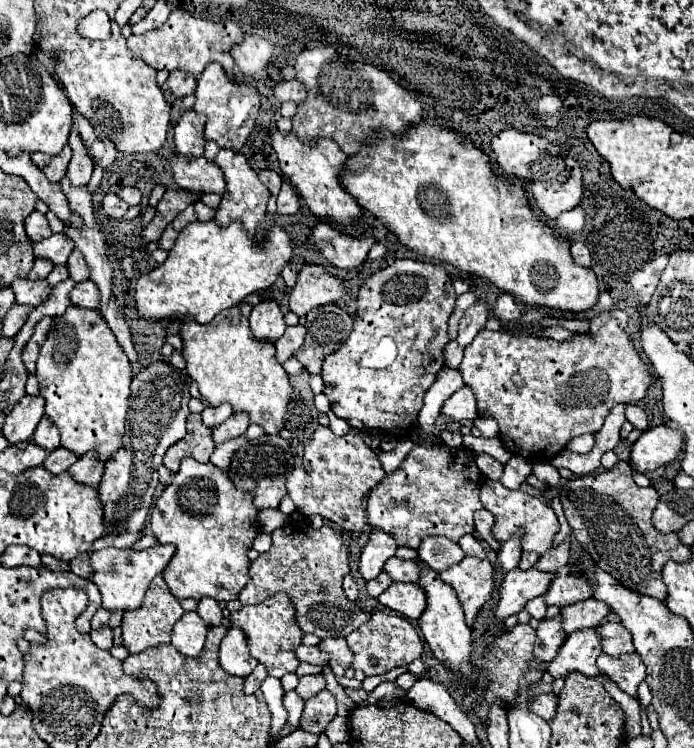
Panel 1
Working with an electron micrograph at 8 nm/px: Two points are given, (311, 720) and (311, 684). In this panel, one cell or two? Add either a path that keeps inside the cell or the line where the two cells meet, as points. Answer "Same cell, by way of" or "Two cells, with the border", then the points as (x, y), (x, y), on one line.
Two cells, with the border (305, 702), (308, 699), (310, 699), (310, 697), (317, 695), (318, 693), (320, 693), (320, 691), (323, 691), (326, 688)

